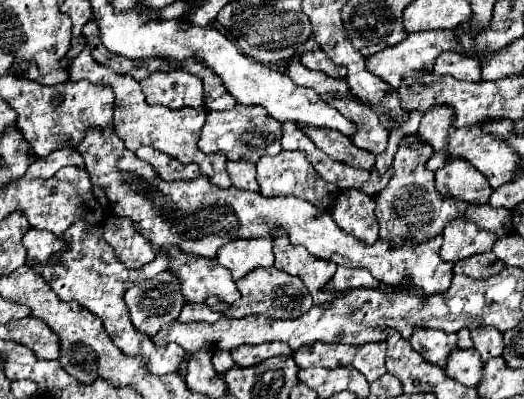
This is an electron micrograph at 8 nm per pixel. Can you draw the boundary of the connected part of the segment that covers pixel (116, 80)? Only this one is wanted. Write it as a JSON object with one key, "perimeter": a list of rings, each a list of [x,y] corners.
{"perimeter":[[[86,49],[74,59],[74,63],[70,67],[70,79],[72,81],[86,79],[90,83],[106,83],[106,85],[112,87],[114,97],[116,97],[116,101],[114,101],[114,127],[118,131],[118,137],[124,141],[126,149],[136,151],[142,145],[150,145],[156,151],[162,151],[162,153],[174,157],[180,163],[198,163],[202,175],[206,175],[212,185],[216,185],[220,189],[232,187],[232,179],[228,177],[228,171],[226,171],[228,159],[224,155],[202,153],[196,145],[198,139],[200,139],[200,131],[204,127],[204,119],[206,119],[204,109],[194,111],[192,107],[186,107],[186,109],[174,109],[172,111],[172,109],[166,109],[162,105],[148,105],[142,97],[138,81],[130,79],[130,75],[122,77],[122,75],[110,71],[108,67],[94,63],[90,51],[86,51]]]}

